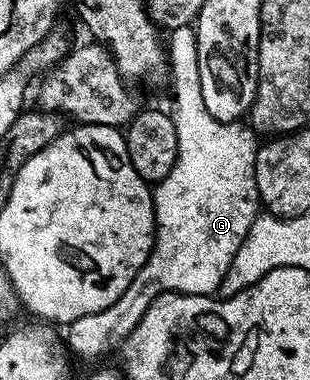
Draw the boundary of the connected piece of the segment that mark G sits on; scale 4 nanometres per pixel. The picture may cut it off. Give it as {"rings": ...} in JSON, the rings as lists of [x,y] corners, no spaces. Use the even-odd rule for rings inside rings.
{"rings":[[[191,24],[179,26],[178,29],[169,32],[166,50],[170,88],[172,87],[170,114],[174,121],[174,133],[178,133],[178,157],[174,161],[174,169],[170,169],[164,180],[155,184],[152,193],[152,204],[156,214],[156,240],[146,265],[138,269],[134,281],[130,281],[130,289],[126,289],[126,293],[122,293],[122,297],[118,297],[114,305],[102,309],[102,313],[78,317],[78,321],[67,324],[67,350],[73,356],[76,354],[82,359],[100,359],[111,351],[113,354],[124,338],[136,328],[138,321],[142,321],[146,309],[150,309],[154,300],[168,291],[183,295],[215,296],[219,292],[234,253],[241,248],[242,241],[250,233],[250,227],[258,214],[260,195],[256,191],[257,136],[251,126],[243,122],[223,123],[210,117],[210,109],[206,109],[206,101],[202,101],[202,81],[198,78],[197,37],[196,30]]]}

